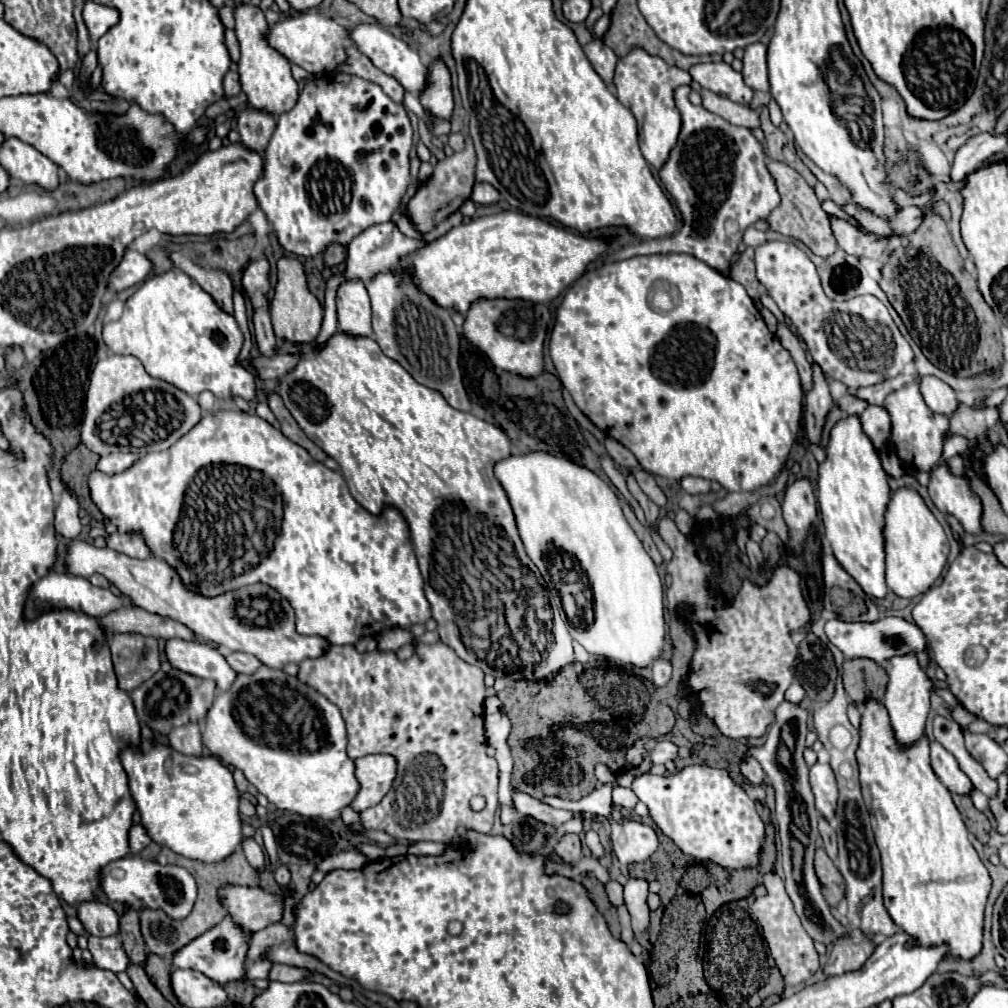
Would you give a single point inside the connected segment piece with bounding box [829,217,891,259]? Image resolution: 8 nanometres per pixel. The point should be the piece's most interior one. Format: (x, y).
(849, 238)

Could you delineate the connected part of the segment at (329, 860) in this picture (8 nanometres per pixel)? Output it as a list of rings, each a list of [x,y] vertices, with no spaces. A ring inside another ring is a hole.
[[[341,851],[337,855],[329,855],[325,857],[319,865],[317,865],[317,871],[333,871],[333,869],[359,869],[367,863],[367,857],[363,853],[357,853],[357,851]]]

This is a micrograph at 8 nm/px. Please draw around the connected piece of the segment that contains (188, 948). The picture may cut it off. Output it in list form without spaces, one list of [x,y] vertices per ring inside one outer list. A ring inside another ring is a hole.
[[[225,917],[219,925],[215,925],[213,929],[205,931],[203,935],[195,937],[191,943],[187,943],[179,951],[175,951],[171,957],[171,963],[175,967],[181,967],[181,969],[195,969],[213,981],[227,985],[231,981],[239,981],[245,975],[243,955],[247,951],[247,939],[249,937],[251,937],[251,933],[239,931],[239,927],[231,927],[231,919]]]

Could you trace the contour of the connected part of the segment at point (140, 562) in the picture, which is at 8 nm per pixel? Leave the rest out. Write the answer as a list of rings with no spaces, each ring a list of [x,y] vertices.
[[[71,541],[69,543],[69,553],[67,553],[67,569],[71,575],[79,575],[79,577],[91,577],[93,573],[101,573],[109,579],[109,583],[113,583],[121,593],[129,595],[133,599],[133,603],[137,607],[143,607],[151,613],[159,613],[165,617],[171,617],[183,625],[187,625],[193,633],[197,633],[203,641],[231,649],[231,651],[243,651],[243,653],[251,653],[255,655],[265,667],[269,669],[283,669],[287,663],[301,663],[303,659],[313,659],[313,657],[321,657],[327,649],[329,649],[329,641],[319,637],[319,635],[301,635],[295,629],[295,611],[289,605],[289,601],[275,591],[273,587],[265,585],[265,583],[255,583],[255,585],[245,585],[241,589],[233,589],[227,591],[223,595],[217,597],[205,597],[201,593],[189,591],[183,583],[181,577],[177,575],[177,571],[163,559],[159,557],[151,557],[151,559],[133,559],[127,557],[123,553],[117,553],[109,547],[95,547],[89,545],[85,541]]]

